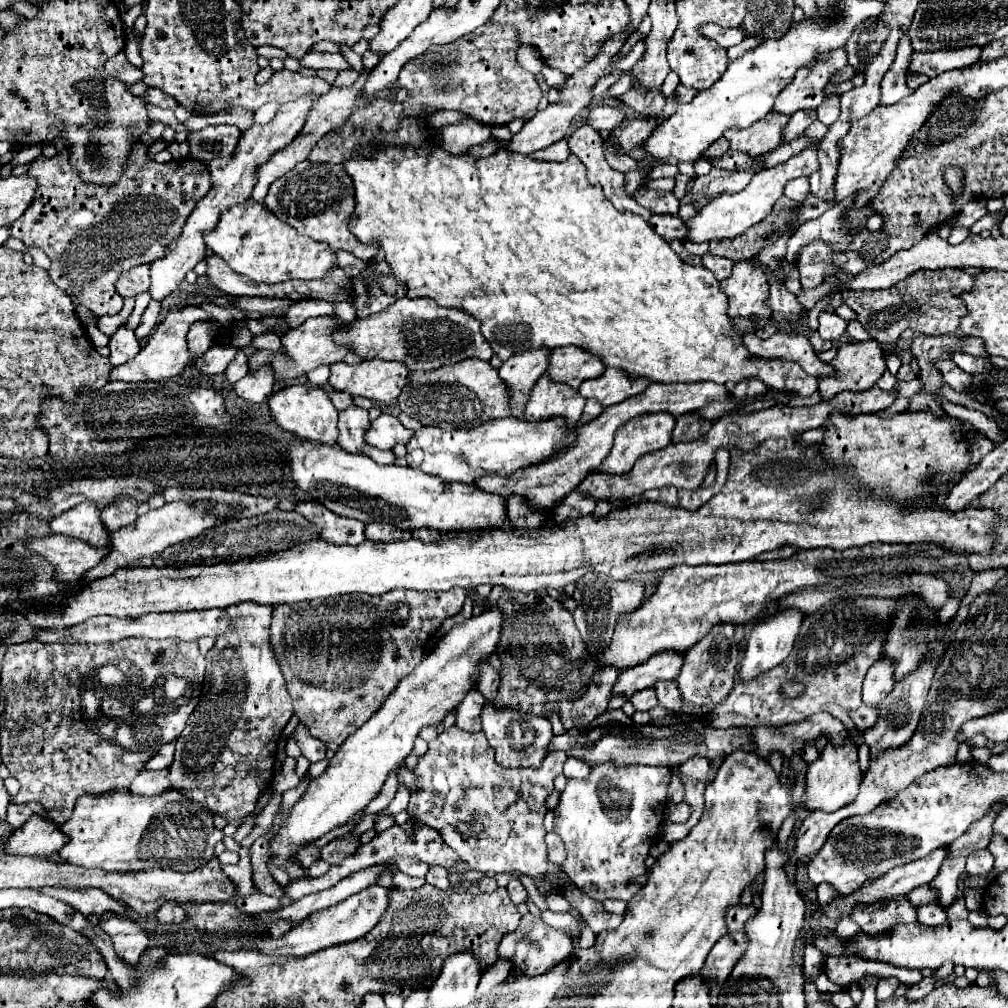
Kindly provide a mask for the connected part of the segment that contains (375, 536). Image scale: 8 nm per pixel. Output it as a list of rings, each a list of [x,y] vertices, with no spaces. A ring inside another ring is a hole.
[[[367,524],[365,536],[375,542],[395,542],[395,540],[409,540],[409,530],[399,530],[393,524]]]

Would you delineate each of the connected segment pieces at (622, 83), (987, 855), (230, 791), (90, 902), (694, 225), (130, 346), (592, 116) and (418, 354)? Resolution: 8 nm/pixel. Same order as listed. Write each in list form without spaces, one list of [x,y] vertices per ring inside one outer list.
[[[625,72],[625,76],[609,90],[609,94],[611,94],[611,96],[621,96],[621,94],[625,94],[625,92],[633,86],[633,82],[635,82],[633,74],[631,74],[631,72]]]
[[[979,850],[967,860],[967,874],[985,874],[993,868],[993,856],[989,850]]]
[[[241,602],[225,611],[233,618],[235,626],[219,636],[215,646],[207,652],[207,674],[201,698],[177,738],[169,778],[175,790],[185,792],[185,796],[199,802],[203,808],[223,814],[227,820],[235,820],[249,816],[261,792],[269,788],[273,772],[255,772],[259,769],[252,766],[271,756],[273,748],[277,748],[283,728],[293,716],[293,704],[269,644],[273,606]]]
[[[39,888],[39,892],[47,894],[47,896],[55,896],[57,900],[71,904],[85,916],[89,916],[89,914],[101,916],[107,910],[125,914],[123,904],[119,900],[113,900],[111,896],[105,896],[105,892],[97,892],[95,888],[83,888],[81,892],[61,892],[61,888]]]
[[[811,146],[803,152],[799,152],[797,156],[789,158],[783,164],[777,164],[773,168],[761,170],[759,174],[753,176],[753,180],[745,186],[745,190],[735,192],[735,194],[721,194],[713,200],[709,200],[695,218],[685,220],[685,226],[689,228],[689,236],[685,236],[685,240],[689,242],[711,242],[717,238],[733,238],[741,232],[745,232],[747,228],[751,228],[753,224],[761,222],[771,210],[777,198],[783,196],[783,186],[799,176],[811,176],[817,170],[817,146]]]
[[[119,326],[117,332],[109,340],[109,350],[111,350],[111,356],[109,356],[111,364],[119,366],[119,364],[125,364],[127,360],[131,360],[133,356],[137,356],[141,346],[131,328]]]
[[[593,106],[589,112],[587,122],[591,122],[591,126],[599,128],[599,130],[615,130],[621,122],[623,122],[625,114],[619,108],[611,108],[611,106]]]
[[[401,298],[383,312],[367,318],[357,318],[351,326],[335,332],[339,344],[349,344],[351,350],[365,358],[397,360],[409,370],[435,370],[445,364],[457,364],[465,358],[491,360],[493,348],[481,336],[479,320],[461,312],[459,308],[441,308],[429,298]]]

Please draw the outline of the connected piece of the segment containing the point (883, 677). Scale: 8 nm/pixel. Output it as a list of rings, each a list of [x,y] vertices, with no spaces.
[[[883,656],[869,668],[863,682],[863,702],[867,706],[877,706],[893,690],[895,666],[895,660]]]

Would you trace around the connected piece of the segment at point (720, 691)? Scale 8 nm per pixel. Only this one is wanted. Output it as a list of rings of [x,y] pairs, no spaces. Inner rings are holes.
[[[717,624],[717,628],[709,632],[709,636],[705,636],[701,642],[687,650],[685,664],[677,678],[677,686],[685,702],[697,706],[713,706],[729,696],[729,692],[735,686],[735,674],[739,664],[739,648],[733,638],[733,630],[733,624]]]

